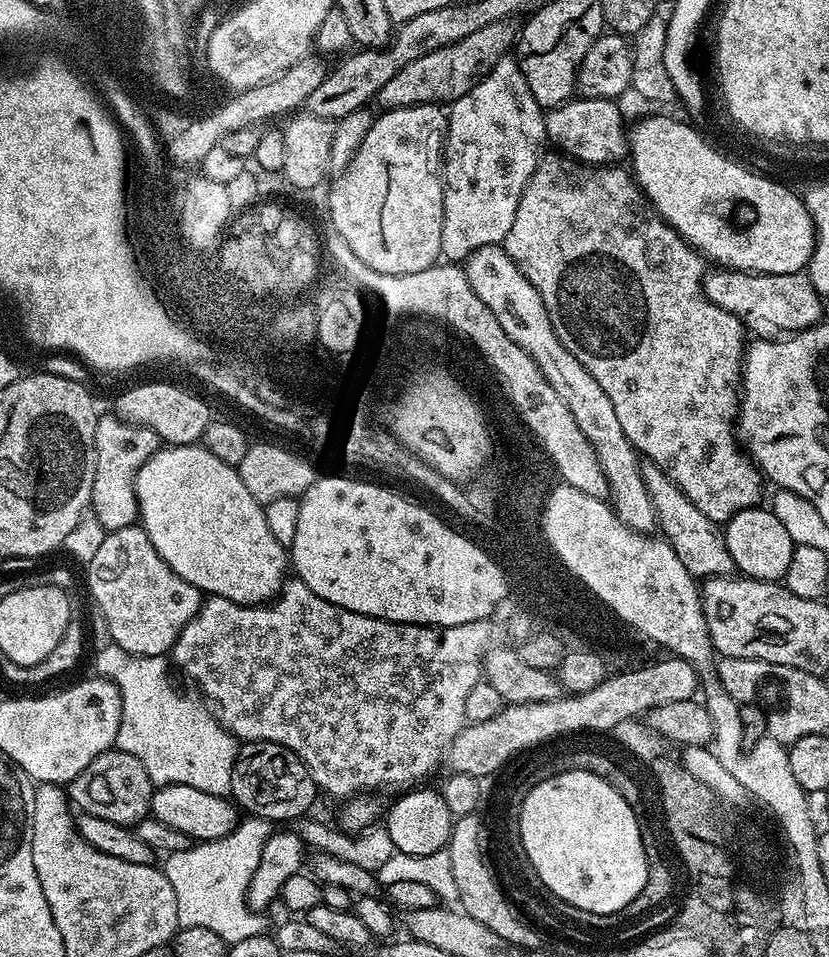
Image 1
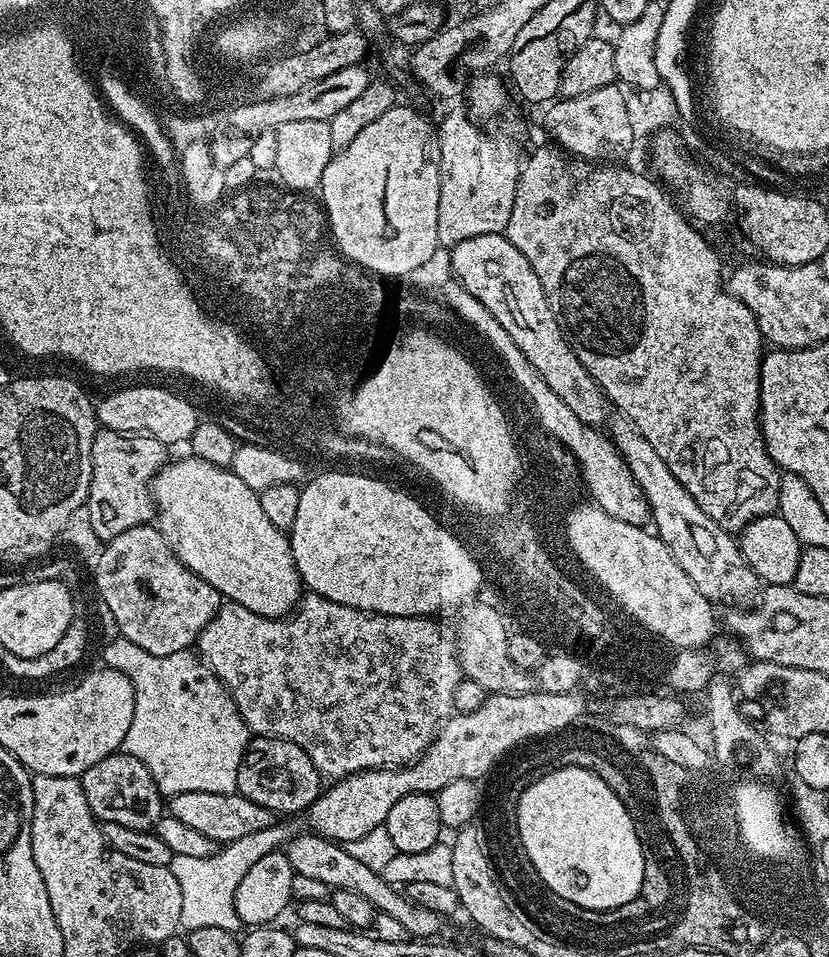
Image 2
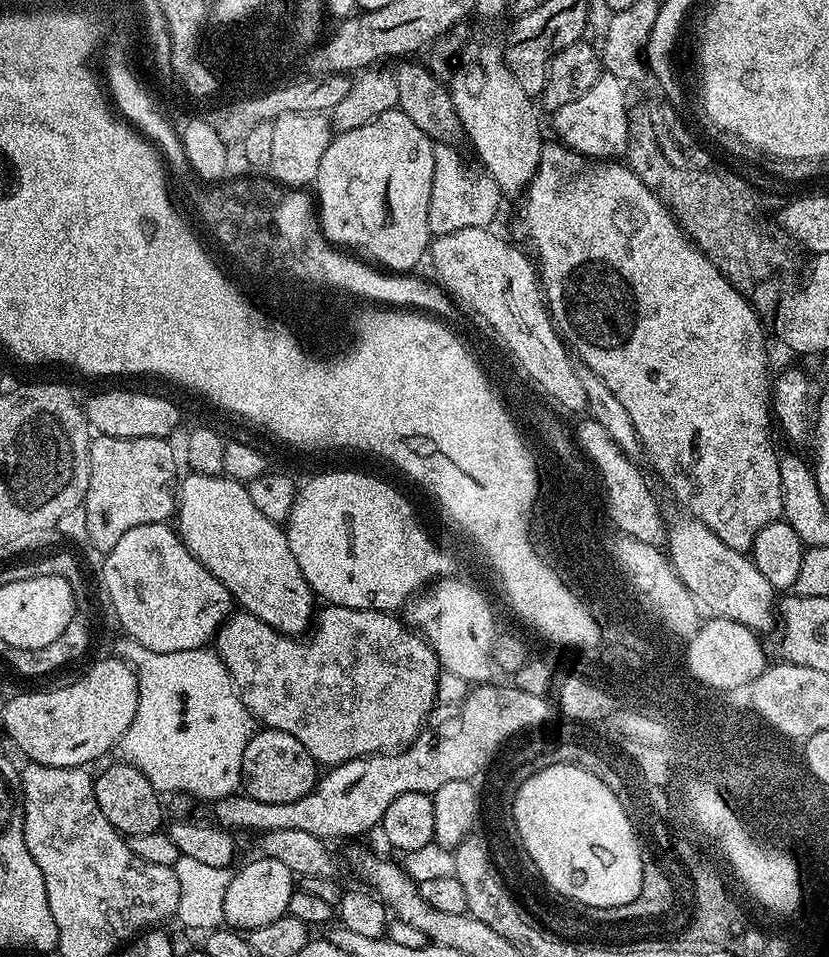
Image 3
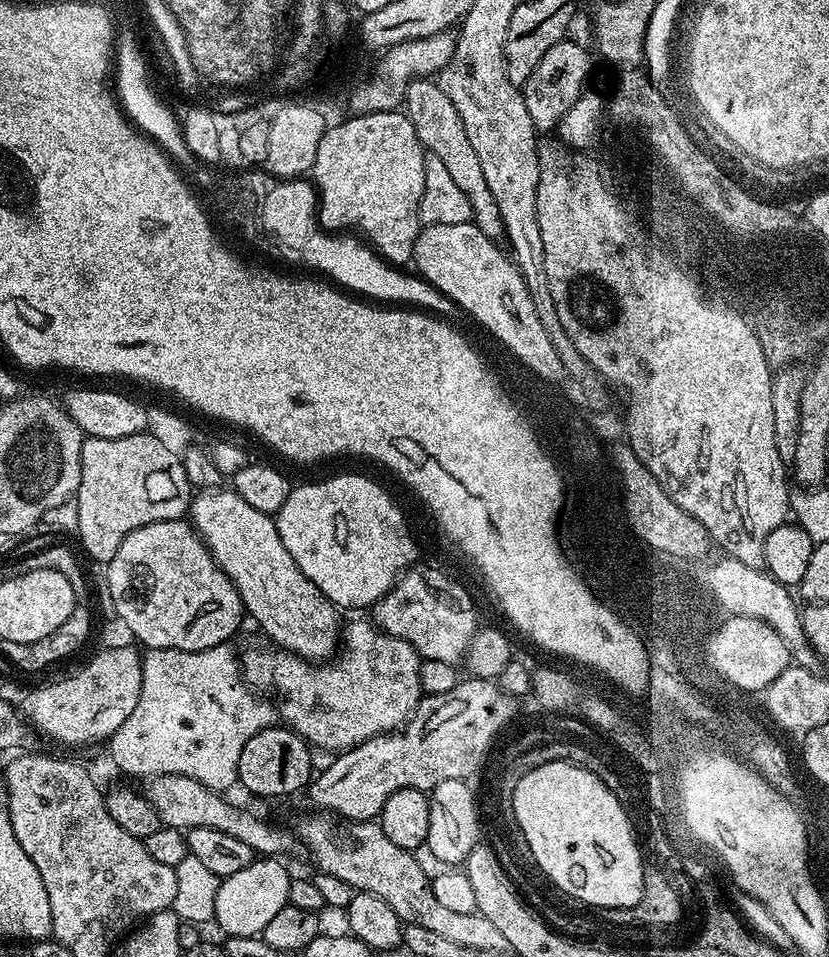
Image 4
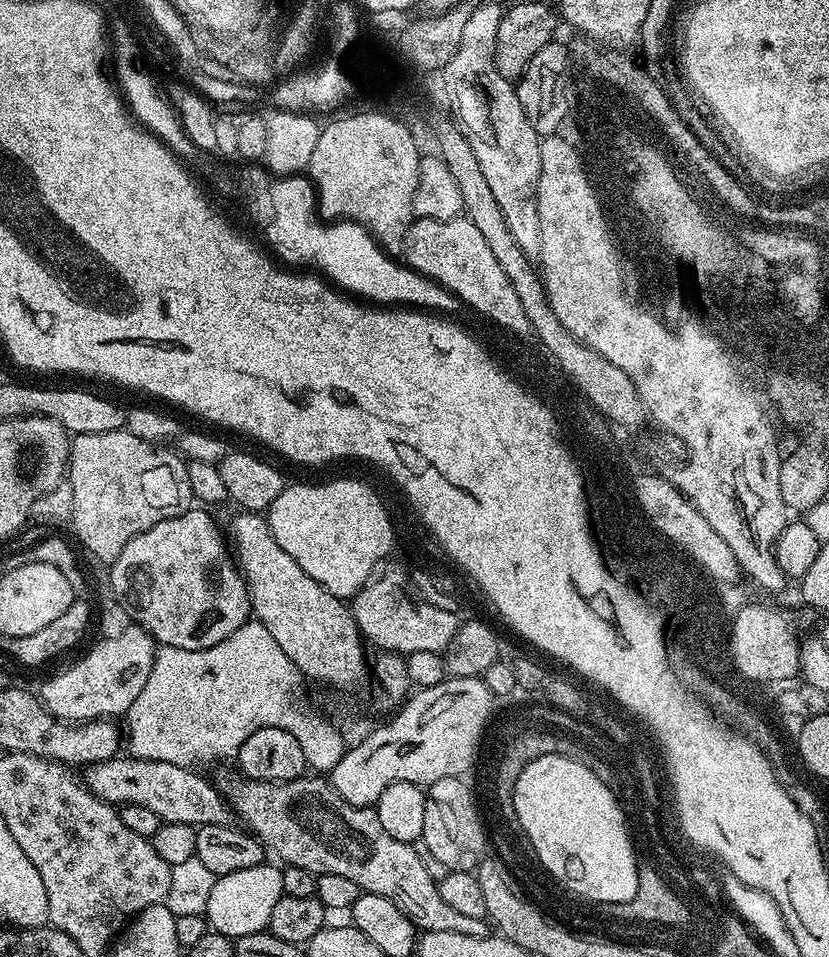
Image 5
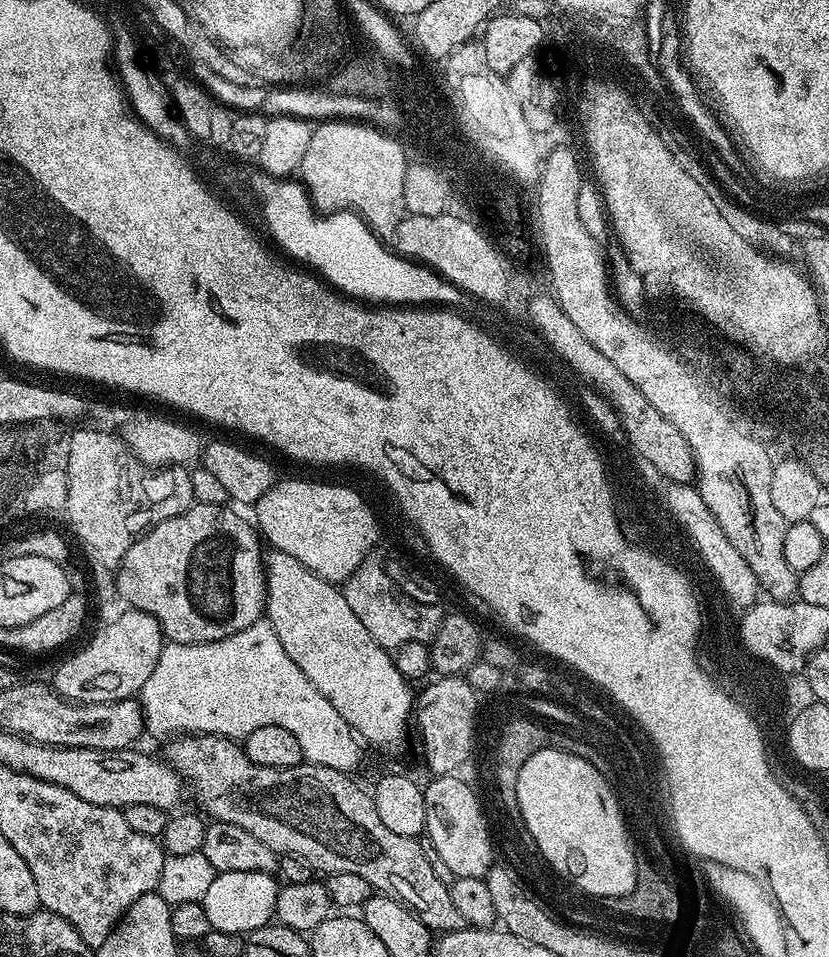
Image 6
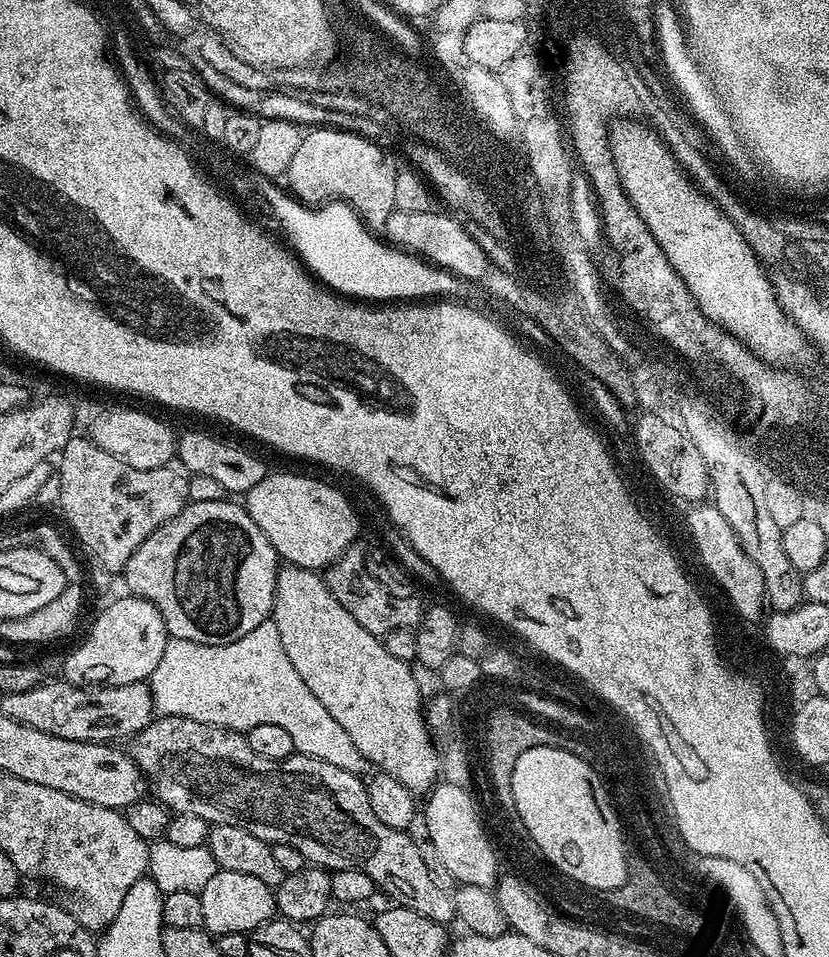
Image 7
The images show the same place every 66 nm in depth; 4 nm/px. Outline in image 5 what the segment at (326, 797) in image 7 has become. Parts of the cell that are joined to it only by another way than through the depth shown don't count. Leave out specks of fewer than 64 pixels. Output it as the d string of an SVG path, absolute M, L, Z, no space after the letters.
M305 774L293 780L249 780L239 778L232 780L222 792L232 811L238 817L239 823L251 832L269 853L277 852L284 859L285 865L300 867L311 872L313 876L322 874L342 874L358 882L358 886L365 892L382 894L390 898L402 909L417 929L425 932L434 930L454 930L454 934L470 934L471 936L486 936L490 932L487 919L466 918L466 914L458 914L446 902L442 902L440 885L430 876L423 866L419 851L406 842L398 842L398 838L390 838L382 822L378 822L375 807L355 808L350 802L342 799L332 789L331 783L323 775Z

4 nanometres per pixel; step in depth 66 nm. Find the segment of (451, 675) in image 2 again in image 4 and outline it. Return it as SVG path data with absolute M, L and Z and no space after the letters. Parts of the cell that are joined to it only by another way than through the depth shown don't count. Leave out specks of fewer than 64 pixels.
M371 619L352 620L343 625L338 651L327 662L313 662L275 646L248 648L242 652L244 683L260 694L272 692L271 699L279 719L307 740L313 749L333 754L356 748L375 736L397 731L408 723L412 711L420 705L420 665L422 657L414 645L377 628Z

